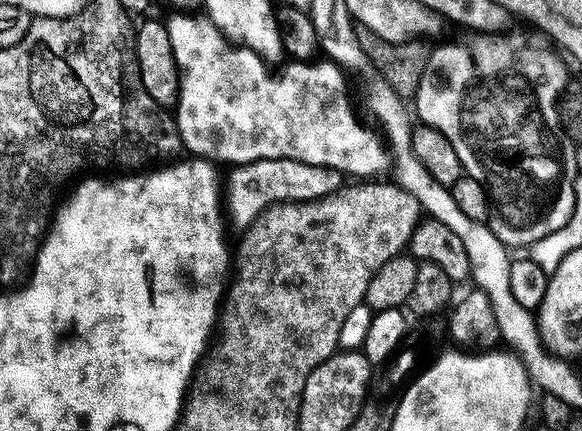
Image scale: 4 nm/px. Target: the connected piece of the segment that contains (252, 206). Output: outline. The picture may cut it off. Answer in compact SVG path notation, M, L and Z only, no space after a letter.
M290 158L245 162L233 167L231 171L232 182L230 194L228 196L227 193L226 196L226 208L227 211L229 208L232 214L231 225L233 222L239 230L248 229L266 209L276 204L304 204L307 200L320 200L323 196L330 196L342 188L342 176L336 169L328 168L324 164L307 164Z

